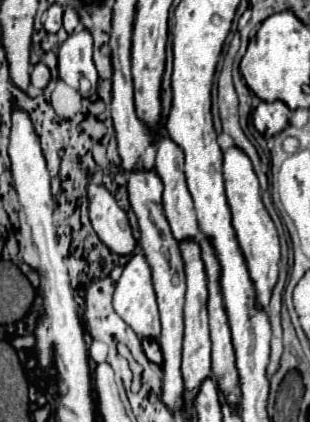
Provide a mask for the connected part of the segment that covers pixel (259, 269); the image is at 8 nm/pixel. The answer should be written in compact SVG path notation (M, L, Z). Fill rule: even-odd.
M230 147L224 151L224 185L226 185L228 205L232 209L232 225L236 231L236 239L238 239L242 255L248 263L250 279L256 287L256 307L266 309L270 303L270 297L272 297L272 289L278 281L278 263L280 263L278 231L260 199L258 177L252 169L252 163L246 157L246 153L240 151L238 147Z

